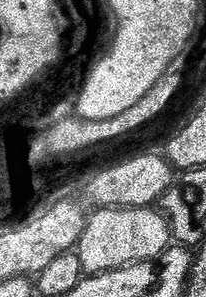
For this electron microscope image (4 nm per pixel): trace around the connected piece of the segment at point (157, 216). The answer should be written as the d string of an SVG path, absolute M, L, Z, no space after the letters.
M113 206L99 208L88 217L85 228L79 237L77 257L81 268L88 274L103 274L106 270L119 270L122 266L132 266L138 262L152 262L160 258L172 245L171 226L158 209L149 206Z

